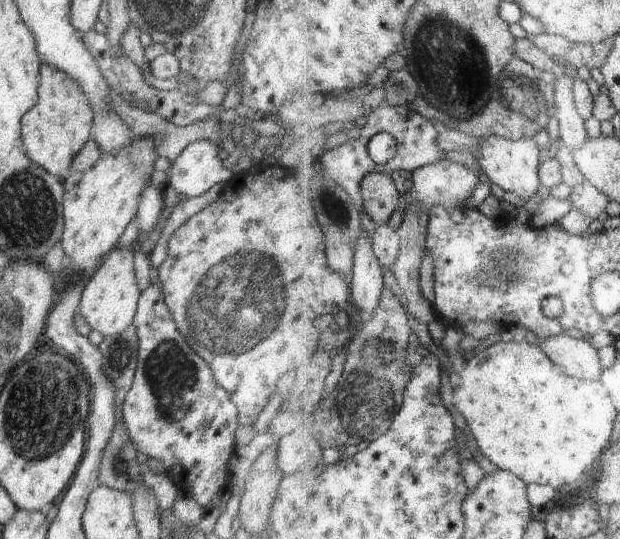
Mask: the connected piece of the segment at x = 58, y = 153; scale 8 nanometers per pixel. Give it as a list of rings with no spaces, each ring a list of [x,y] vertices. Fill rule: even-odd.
[[[45,62],[41,63],[37,101],[33,109],[29,109],[21,119],[21,141],[27,156],[51,175],[62,182],[65,181],[74,173],[71,163],[75,155],[89,141],[89,135],[93,129],[93,117],[89,101],[79,89],[79,85],[63,71]]]

